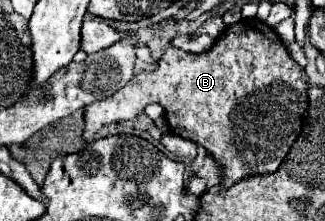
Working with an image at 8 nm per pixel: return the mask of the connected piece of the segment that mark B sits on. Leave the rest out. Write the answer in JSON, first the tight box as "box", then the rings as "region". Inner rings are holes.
{"box":[85,19,307,185],"region":[[[243,19],[227,27],[205,53],[189,53],[177,47],[169,47],[161,57],[155,71],[141,71],[123,89],[105,101],[95,101],[85,107],[85,141],[93,141],[93,135],[111,123],[135,119],[149,103],[165,107],[167,121],[175,135],[203,145],[223,165],[223,185],[233,185],[243,177],[273,173],[283,163],[293,141],[301,131],[301,117],[307,109],[307,77],[279,35],[261,23],[259,19]]]}

